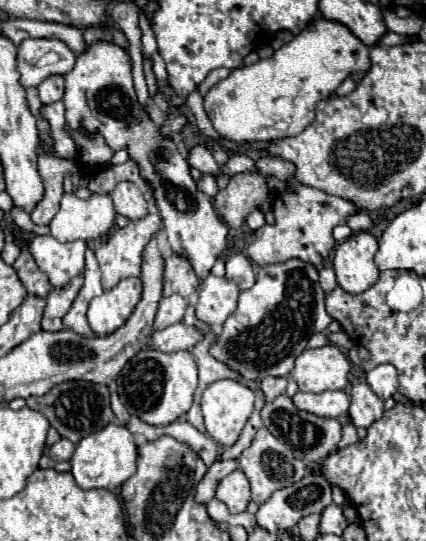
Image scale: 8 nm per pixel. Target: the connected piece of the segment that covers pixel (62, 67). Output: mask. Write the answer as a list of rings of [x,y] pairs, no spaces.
[[[25,39],[17,51],[17,67],[23,87],[37,87],[49,75],[65,75],[77,55],[61,39]]]

